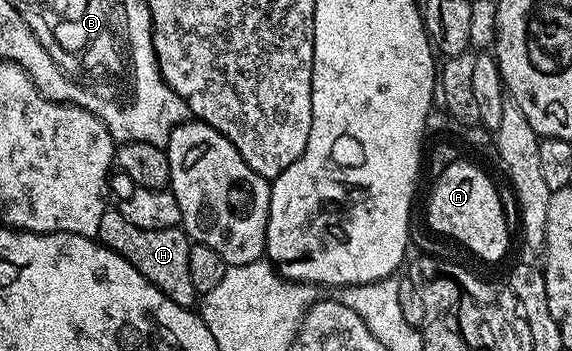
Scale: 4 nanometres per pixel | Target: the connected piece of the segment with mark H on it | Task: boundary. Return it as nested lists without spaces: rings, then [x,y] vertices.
[[[107,209],[104,217],[100,217],[100,229],[97,240],[120,253],[133,267],[140,269],[160,293],[164,293],[176,305],[193,308],[196,303],[196,292],[192,285],[192,277],[188,274],[188,253],[192,246],[192,240],[181,226],[169,227],[168,229],[140,229],[140,225],[132,225],[128,217],[122,215],[121,210]]]

